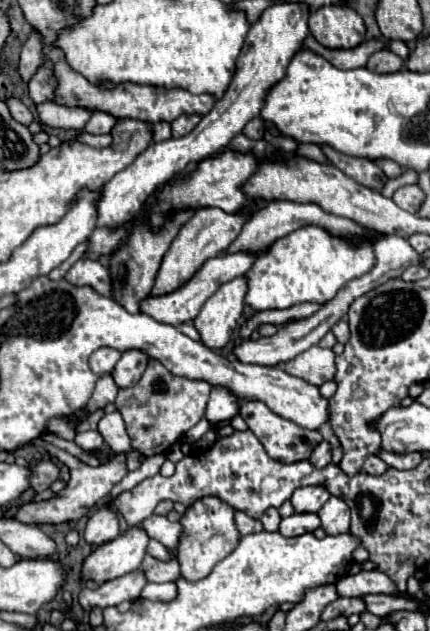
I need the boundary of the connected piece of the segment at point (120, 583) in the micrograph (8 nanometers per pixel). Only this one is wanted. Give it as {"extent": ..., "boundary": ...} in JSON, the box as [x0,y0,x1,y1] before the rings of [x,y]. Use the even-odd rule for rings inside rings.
{"extent":[78,568,148,612],"boundary":[[[138,568],[136,572],[128,572],[128,576],[120,576],[116,580],[108,580],[104,584],[100,584],[98,590],[82,588],[78,594],[78,602],[86,612],[92,610],[94,606],[98,606],[98,608],[118,606],[124,600],[136,600],[140,596],[144,584],[148,584],[146,574],[142,568]]]}

